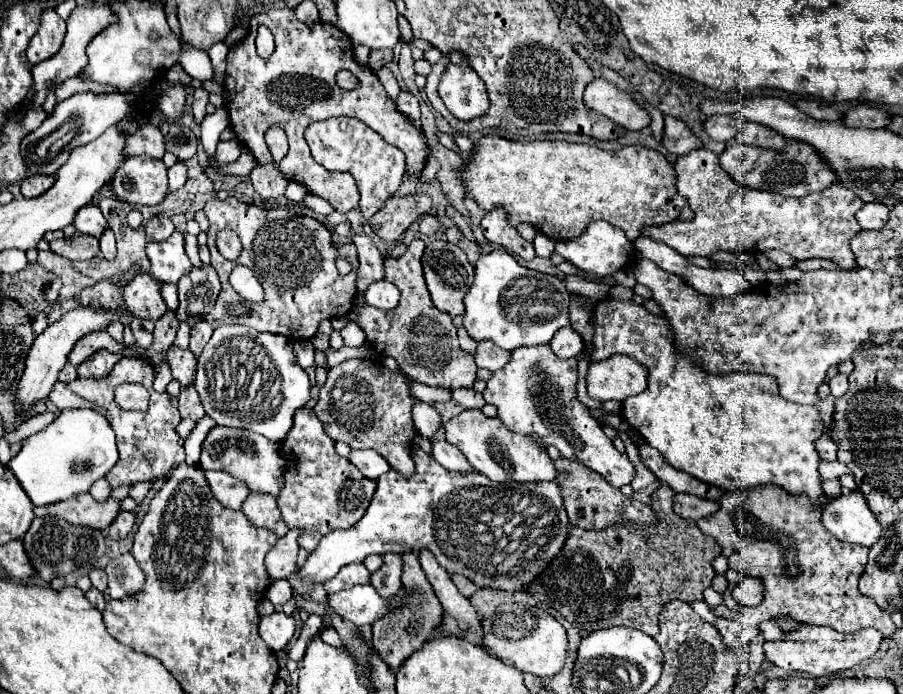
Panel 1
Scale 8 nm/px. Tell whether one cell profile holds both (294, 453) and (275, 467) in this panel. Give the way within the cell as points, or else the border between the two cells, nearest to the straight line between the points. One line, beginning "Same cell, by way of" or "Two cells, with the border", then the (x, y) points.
Two cells, with the border (276, 499), (281, 495), (281, 490), (284, 486), (284, 475), (286, 470), (281, 445)

